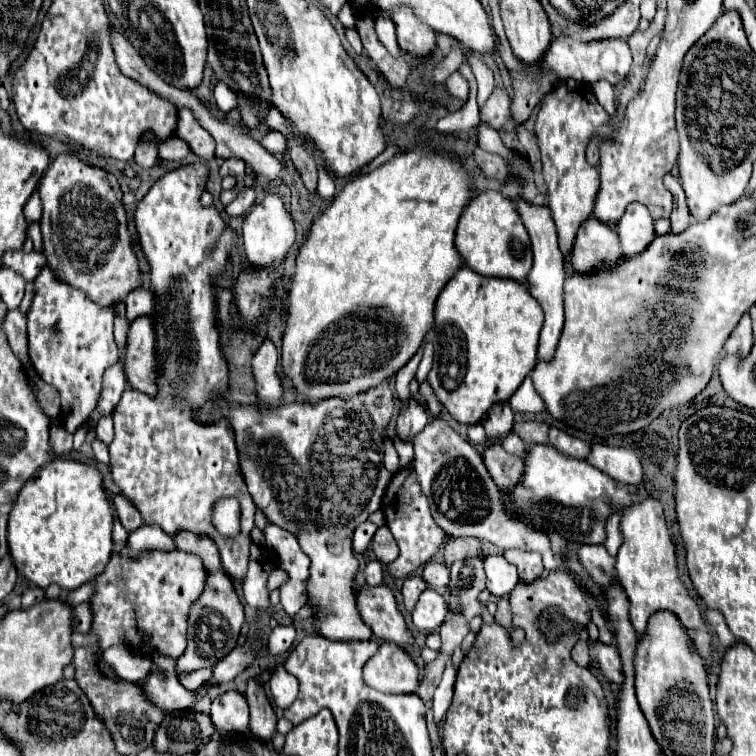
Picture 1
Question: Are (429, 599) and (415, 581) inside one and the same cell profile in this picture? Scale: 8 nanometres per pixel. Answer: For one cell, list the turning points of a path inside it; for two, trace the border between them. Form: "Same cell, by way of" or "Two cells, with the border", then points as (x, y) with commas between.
Two cells, with the border (411, 614), (414, 611), (416, 604), (418, 603), (420, 594), (422, 594), (422, 592), (424, 592), (424, 590), (428, 588)

